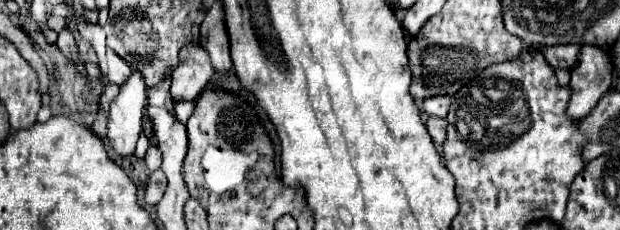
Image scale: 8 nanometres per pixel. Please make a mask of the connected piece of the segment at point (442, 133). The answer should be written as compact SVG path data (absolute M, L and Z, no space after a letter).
M428 118L426 120L426 128L432 136L432 140L436 144L442 144L446 140L446 120L440 120L440 118Z

